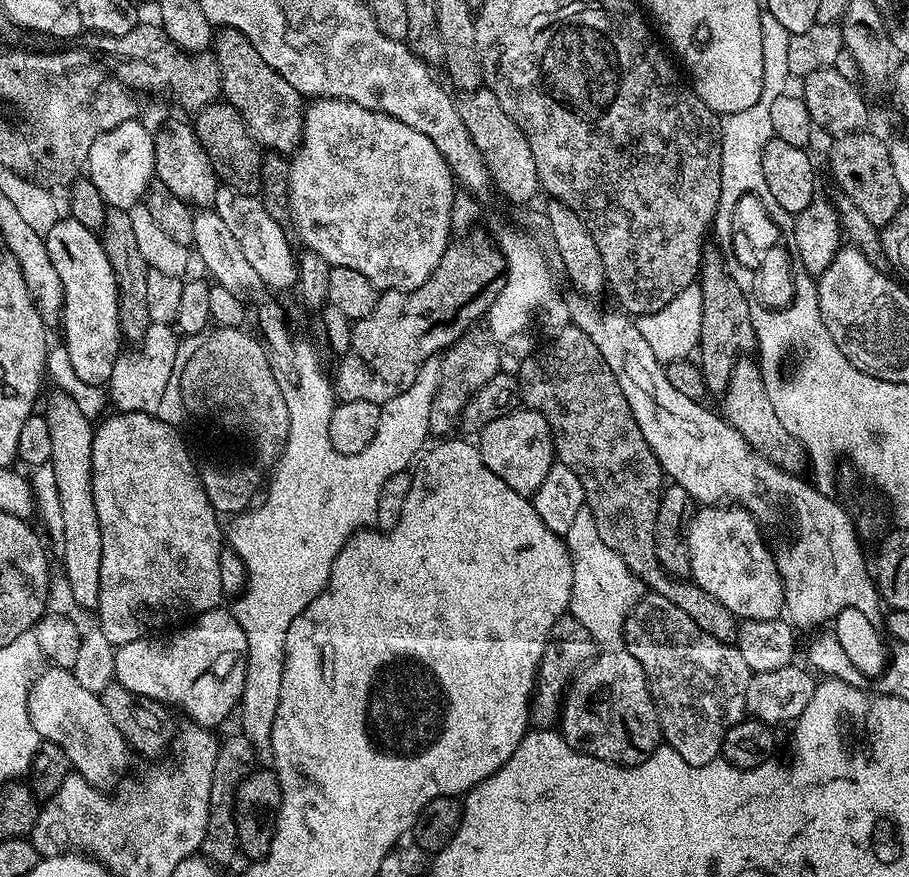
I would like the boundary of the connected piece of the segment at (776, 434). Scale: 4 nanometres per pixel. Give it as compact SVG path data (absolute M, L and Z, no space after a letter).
M741 358L737 360L734 370L730 374L730 382L726 390L722 393L724 400L724 409L722 415L742 438L746 438L749 446L758 454L762 454L772 464L777 464L782 470L803 473L806 468L806 457L804 448L798 443L792 434L778 422L778 414L774 414L774 402L764 389L764 373L760 370L760 365L755 359Z

